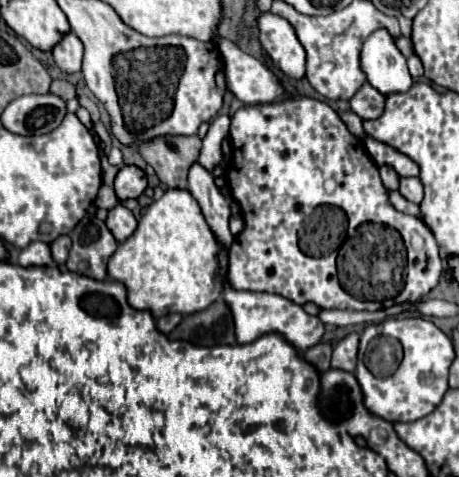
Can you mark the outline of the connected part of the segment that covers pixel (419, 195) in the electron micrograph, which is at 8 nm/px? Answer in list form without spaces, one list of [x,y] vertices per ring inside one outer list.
[[[401,177],[399,179],[399,193],[413,203],[421,203],[423,199],[423,185],[419,181],[419,177]]]

